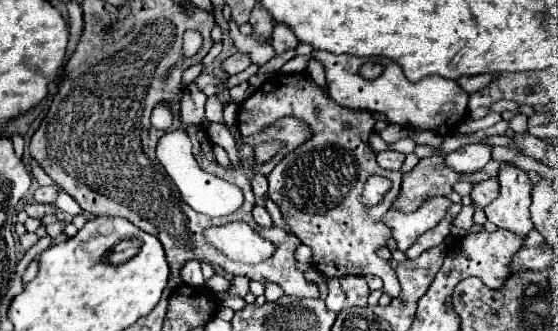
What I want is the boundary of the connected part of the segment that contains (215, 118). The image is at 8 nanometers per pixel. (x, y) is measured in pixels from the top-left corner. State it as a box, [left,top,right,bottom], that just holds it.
[206,95,224,125]

